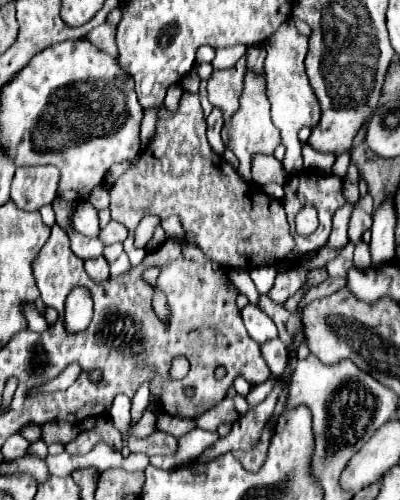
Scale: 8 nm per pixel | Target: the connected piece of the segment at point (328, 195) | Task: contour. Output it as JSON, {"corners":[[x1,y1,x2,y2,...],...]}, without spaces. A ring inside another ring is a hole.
{"corners":[[301,172,301,174,297,176,297,180,299,180,299,188,295,190,295,194,285,194,285,198,283,198,283,204,285,204,285,210,287,210,287,218,289,218,289,222,291,222,291,228,295,228,295,226,293,226,293,224,295,224,295,216,299,214,299,210,301,210,305,204,313,204,313,206,317,208,317,212,319,212,319,228,317,228,313,234,305,236,305,238,295,238,297,248,295,248,295,252,287,258,289,264,291,264,291,262,297,262,303,252,311,252,311,250,321,248,321,246,327,244,329,234,331,234,331,226,333,226,333,214,335,214,335,210,341,208,343,204,347,204,347,198,345,198,345,194,343,194,343,192,345,192,345,178,341,178,341,176,335,176,335,174,313,174,313,172,307,172,307,174,305,174,305,172]]}

